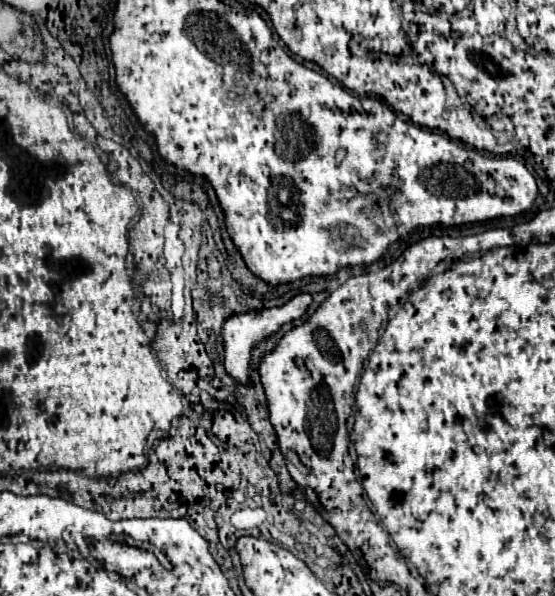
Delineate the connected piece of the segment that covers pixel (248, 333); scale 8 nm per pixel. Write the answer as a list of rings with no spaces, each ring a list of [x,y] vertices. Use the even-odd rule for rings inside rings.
[[[308,293],[296,295],[294,299],[290,299],[286,305],[282,307],[274,307],[274,309],[264,309],[264,311],[252,311],[252,313],[242,313],[242,315],[232,315],[230,319],[226,319],[224,327],[222,327],[222,337],[224,337],[224,365],[230,377],[234,377],[238,383],[242,385],[252,385],[248,369],[250,369],[250,359],[252,359],[252,349],[268,339],[270,335],[274,335],[284,323],[296,321],[300,319],[308,305],[312,303],[312,297]]]

